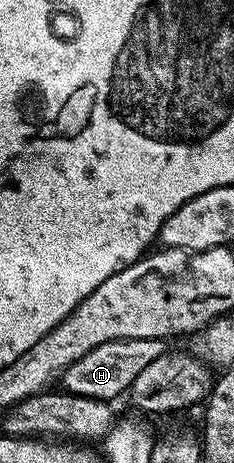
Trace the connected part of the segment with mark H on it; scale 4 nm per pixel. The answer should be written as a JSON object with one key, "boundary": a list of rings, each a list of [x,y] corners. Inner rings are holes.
{"boundary":[[[133,338],[132,340],[118,340],[117,342],[105,342],[102,346],[95,346],[85,354],[85,358],[77,358],[73,366],[69,366],[61,377],[61,384],[66,391],[74,396],[84,396],[94,400],[106,400],[115,402],[119,395],[130,389],[133,378],[149,366],[158,356],[165,351],[164,341],[153,338]]]}

